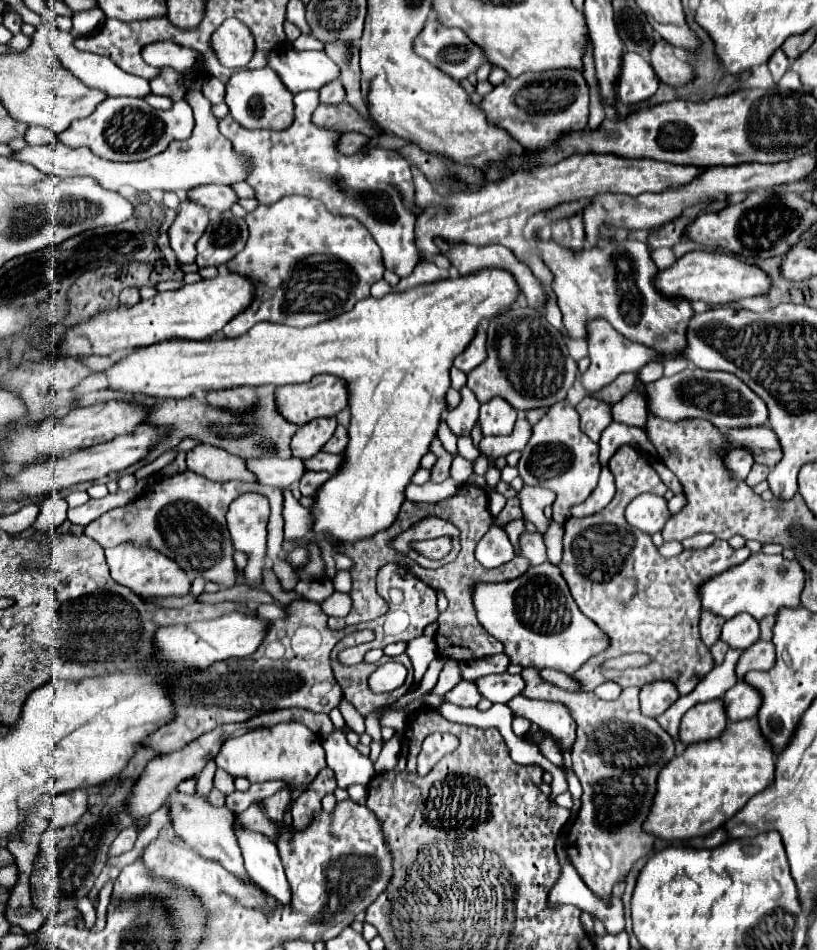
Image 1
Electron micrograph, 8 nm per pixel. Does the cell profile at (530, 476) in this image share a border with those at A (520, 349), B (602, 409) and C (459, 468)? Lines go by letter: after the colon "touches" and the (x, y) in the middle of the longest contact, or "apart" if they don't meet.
A: touches (556, 402)
B: touches (580, 427)
C: apart

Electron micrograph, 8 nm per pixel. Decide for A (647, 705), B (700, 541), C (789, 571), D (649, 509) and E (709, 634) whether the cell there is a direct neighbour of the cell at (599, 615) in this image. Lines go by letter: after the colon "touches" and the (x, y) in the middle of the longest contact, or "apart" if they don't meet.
A: touches (662, 681)
B: touches (700, 548)
C: touches (711, 576)
D: touches (628, 505)
E: touches (699, 632)

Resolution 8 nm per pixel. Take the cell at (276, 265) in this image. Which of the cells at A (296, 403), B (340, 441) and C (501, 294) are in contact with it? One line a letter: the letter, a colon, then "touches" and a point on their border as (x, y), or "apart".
A: apart
B: apart
C: touches (295, 326)

